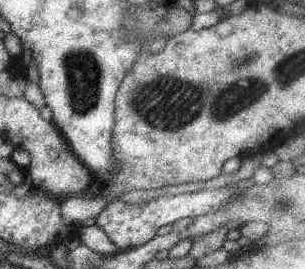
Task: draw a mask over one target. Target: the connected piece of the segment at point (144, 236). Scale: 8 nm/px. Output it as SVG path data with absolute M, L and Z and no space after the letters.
M204 189L194 193L183 193L182 195L156 195L147 203L130 205L121 200L109 200L108 205L97 215L96 227L99 227L109 240L118 247L120 251L128 251L132 248L142 247L153 237L157 236L160 227L174 223L176 220L190 216L203 216L208 212L217 210L223 202L226 202L236 193L235 189Z

